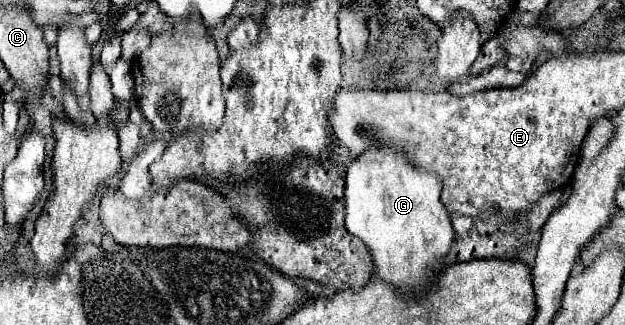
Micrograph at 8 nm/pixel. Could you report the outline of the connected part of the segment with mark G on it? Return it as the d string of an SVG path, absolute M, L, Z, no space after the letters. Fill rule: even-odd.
M388 146L366 150L346 170L346 230L368 246L376 274L406 294L418 292L434 278L454 240L440 192L442 182L434 172L418 170L406 154Z

